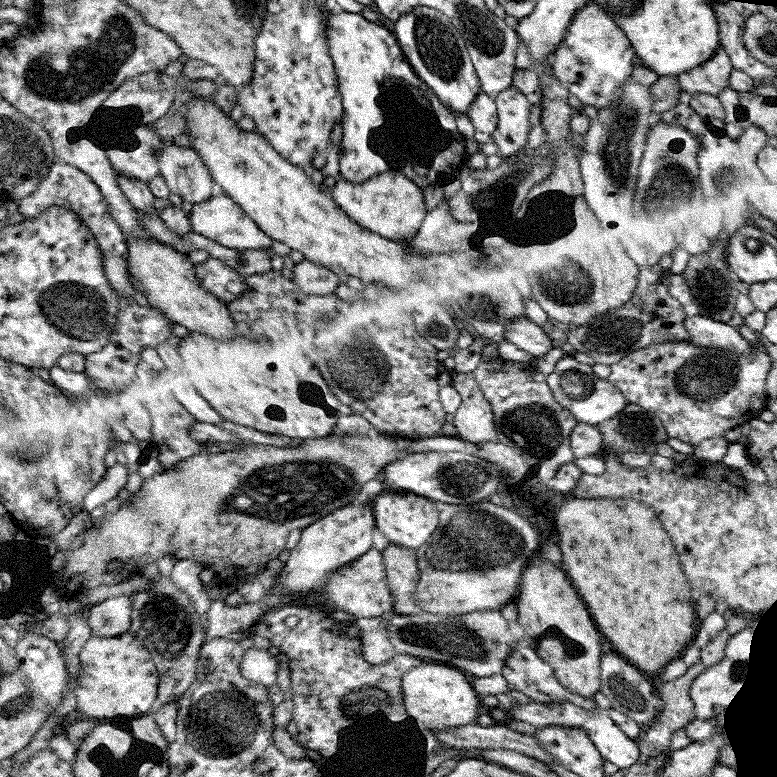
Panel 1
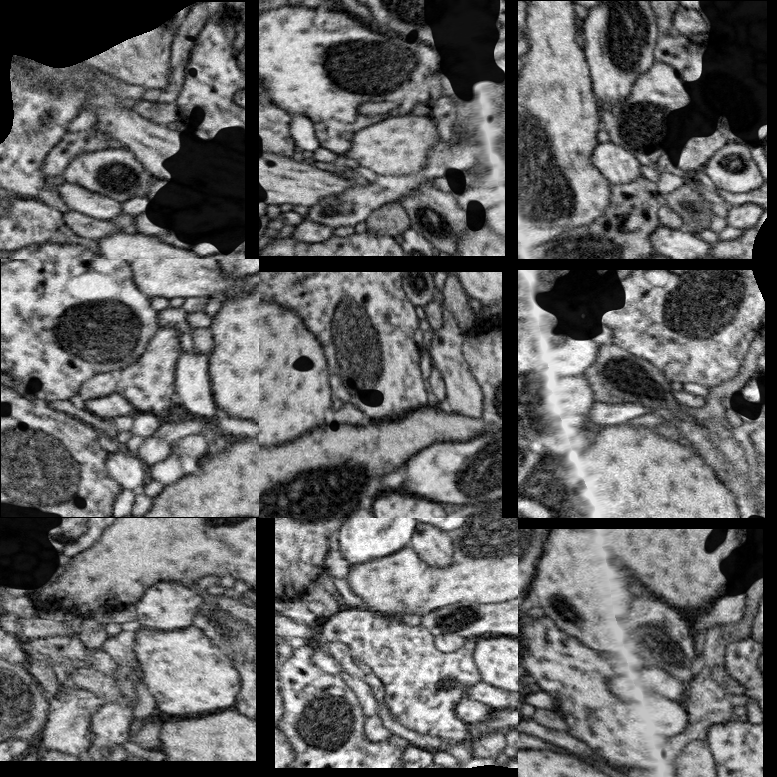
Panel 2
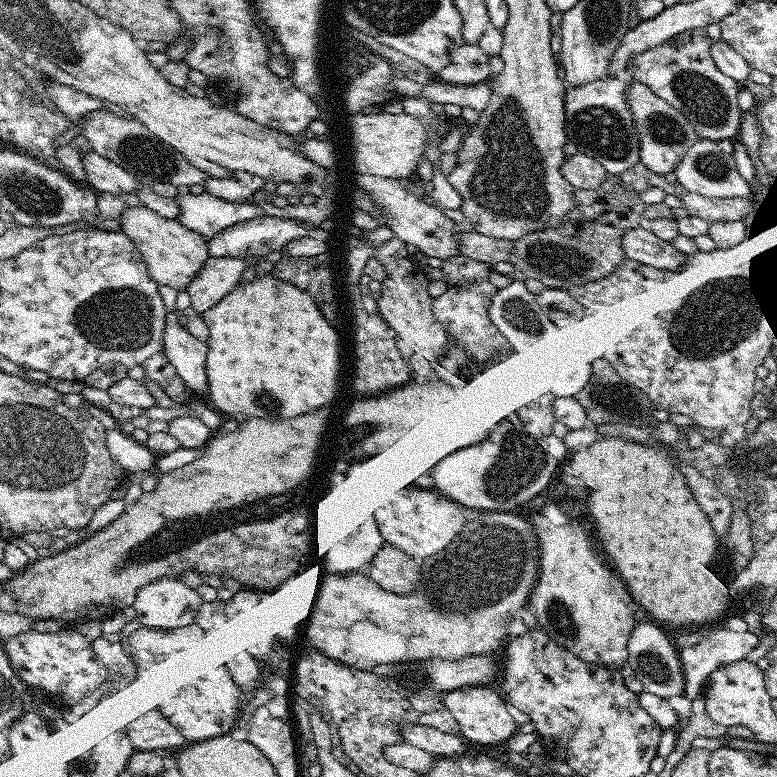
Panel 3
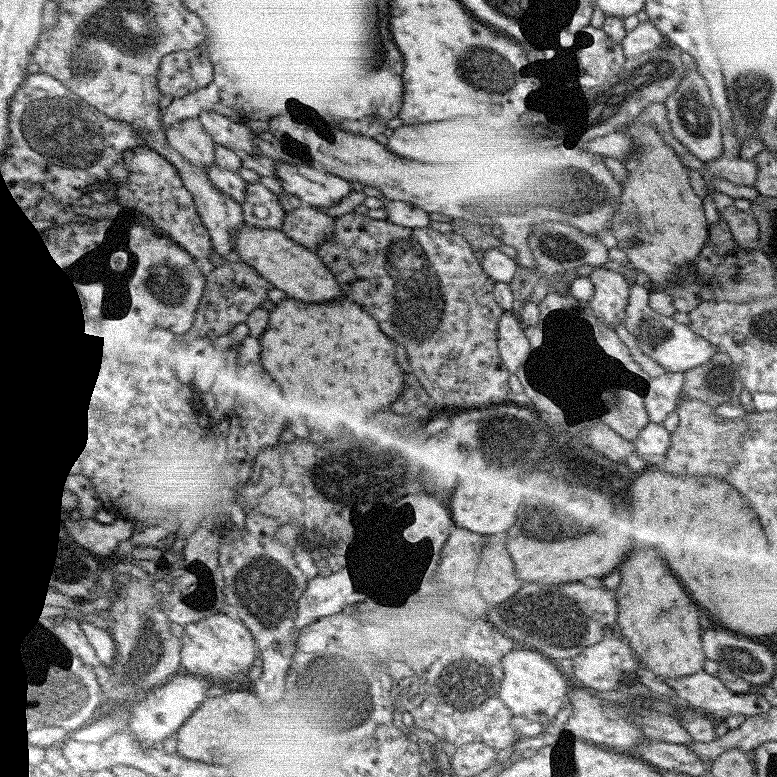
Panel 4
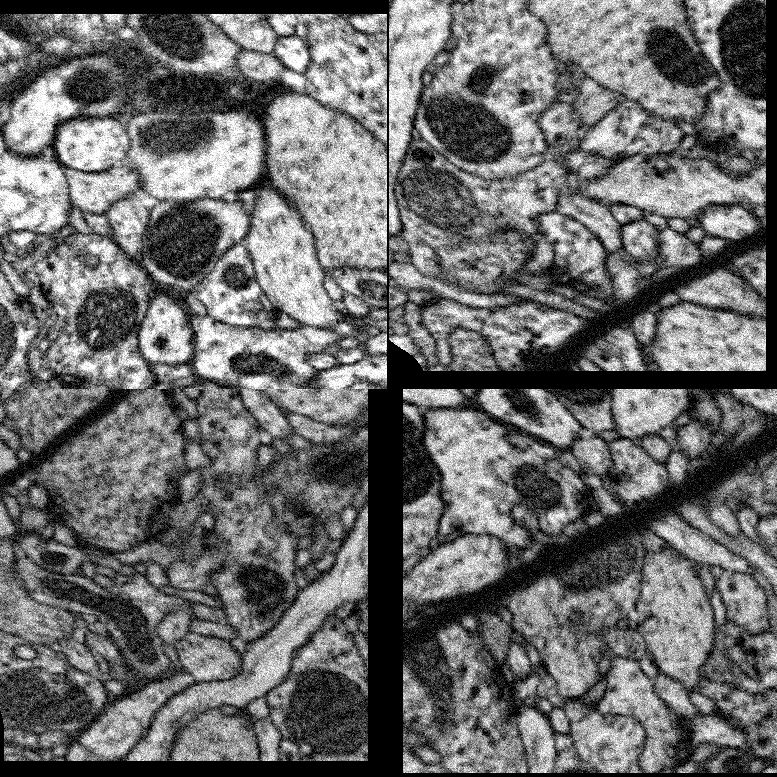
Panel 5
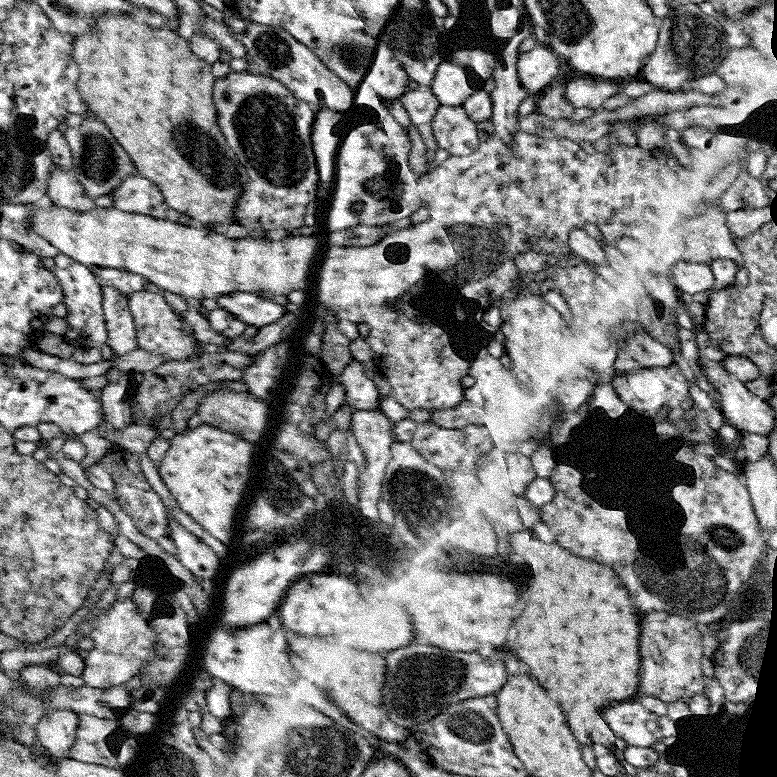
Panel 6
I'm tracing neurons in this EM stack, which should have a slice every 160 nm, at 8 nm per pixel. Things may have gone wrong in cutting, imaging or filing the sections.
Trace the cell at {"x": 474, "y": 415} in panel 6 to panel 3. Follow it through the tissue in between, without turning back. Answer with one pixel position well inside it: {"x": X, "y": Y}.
{"x": 420, "y": 223}

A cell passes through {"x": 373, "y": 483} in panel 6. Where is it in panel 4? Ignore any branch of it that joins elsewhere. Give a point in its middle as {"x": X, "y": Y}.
{"x": 515, "y": 346}

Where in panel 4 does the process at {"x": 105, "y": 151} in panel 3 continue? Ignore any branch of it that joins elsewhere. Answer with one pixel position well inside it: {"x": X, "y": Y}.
{"x": 191, "y": 138}

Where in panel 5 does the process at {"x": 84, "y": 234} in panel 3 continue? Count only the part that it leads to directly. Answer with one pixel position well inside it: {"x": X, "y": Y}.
{"x": 536, "y": 340}

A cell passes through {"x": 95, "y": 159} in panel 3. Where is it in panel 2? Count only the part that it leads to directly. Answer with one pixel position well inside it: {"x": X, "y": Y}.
{"x": 80, "y": 199}

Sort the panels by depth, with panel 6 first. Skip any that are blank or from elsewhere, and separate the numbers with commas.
6, 5, 4, 1, 2, 3

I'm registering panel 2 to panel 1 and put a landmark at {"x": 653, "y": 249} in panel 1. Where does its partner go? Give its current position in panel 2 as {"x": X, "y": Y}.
{"x": 638, "y": 173}

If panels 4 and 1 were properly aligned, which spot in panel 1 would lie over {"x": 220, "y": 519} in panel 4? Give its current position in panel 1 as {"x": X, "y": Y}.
{"x": 137, "y": 540}

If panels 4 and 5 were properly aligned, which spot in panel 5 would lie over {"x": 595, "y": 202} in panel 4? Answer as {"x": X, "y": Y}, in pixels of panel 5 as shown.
{"x": 603, "y": 567}

